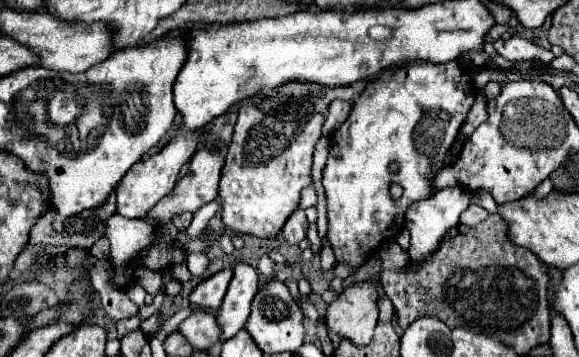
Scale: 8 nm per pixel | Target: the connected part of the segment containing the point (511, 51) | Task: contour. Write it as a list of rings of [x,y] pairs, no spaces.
[[[510,37],[508,41],[498,39],[494,41],[494,47],[498,51],[498,55],[506,57],[508,61],[542,61],[542,63],[550,63],[554,59],[552,51],[534,45],[528,39],[522,37]]]

